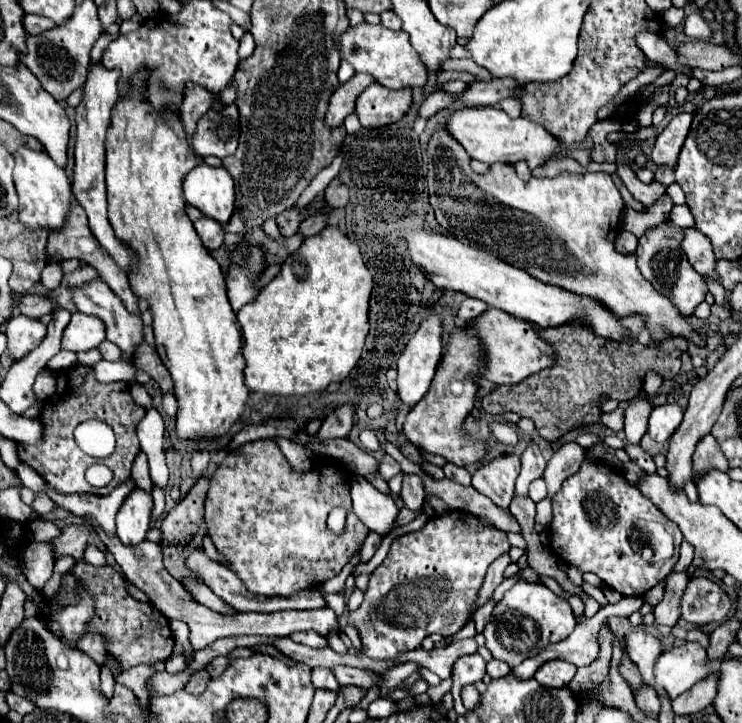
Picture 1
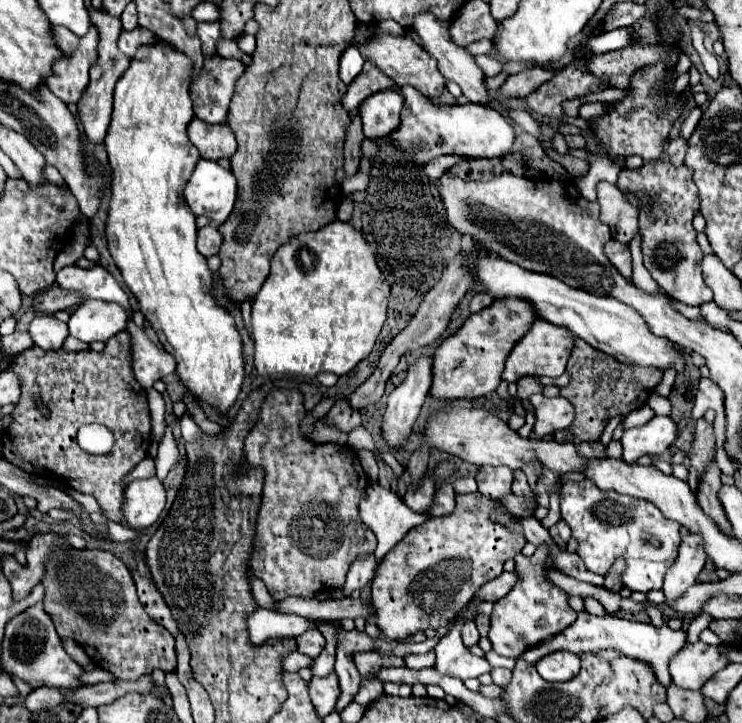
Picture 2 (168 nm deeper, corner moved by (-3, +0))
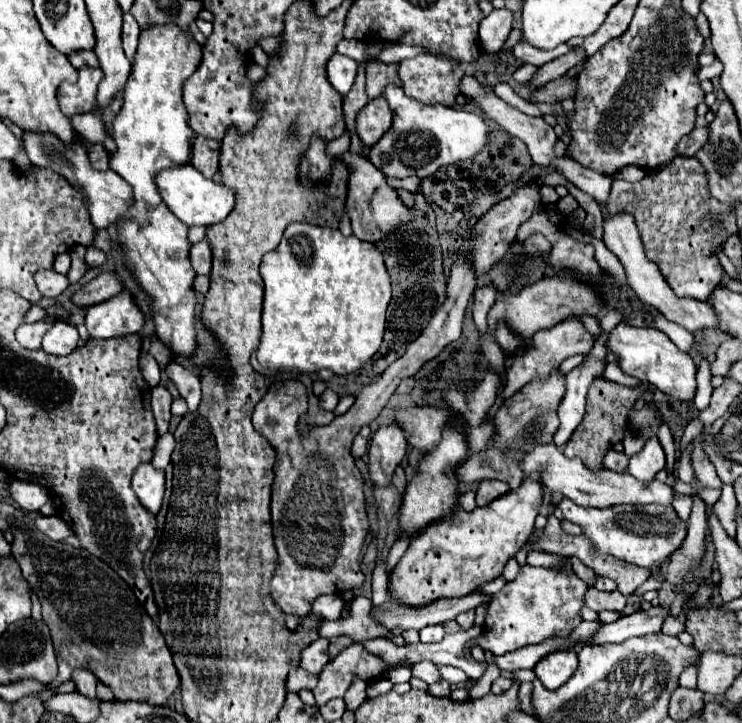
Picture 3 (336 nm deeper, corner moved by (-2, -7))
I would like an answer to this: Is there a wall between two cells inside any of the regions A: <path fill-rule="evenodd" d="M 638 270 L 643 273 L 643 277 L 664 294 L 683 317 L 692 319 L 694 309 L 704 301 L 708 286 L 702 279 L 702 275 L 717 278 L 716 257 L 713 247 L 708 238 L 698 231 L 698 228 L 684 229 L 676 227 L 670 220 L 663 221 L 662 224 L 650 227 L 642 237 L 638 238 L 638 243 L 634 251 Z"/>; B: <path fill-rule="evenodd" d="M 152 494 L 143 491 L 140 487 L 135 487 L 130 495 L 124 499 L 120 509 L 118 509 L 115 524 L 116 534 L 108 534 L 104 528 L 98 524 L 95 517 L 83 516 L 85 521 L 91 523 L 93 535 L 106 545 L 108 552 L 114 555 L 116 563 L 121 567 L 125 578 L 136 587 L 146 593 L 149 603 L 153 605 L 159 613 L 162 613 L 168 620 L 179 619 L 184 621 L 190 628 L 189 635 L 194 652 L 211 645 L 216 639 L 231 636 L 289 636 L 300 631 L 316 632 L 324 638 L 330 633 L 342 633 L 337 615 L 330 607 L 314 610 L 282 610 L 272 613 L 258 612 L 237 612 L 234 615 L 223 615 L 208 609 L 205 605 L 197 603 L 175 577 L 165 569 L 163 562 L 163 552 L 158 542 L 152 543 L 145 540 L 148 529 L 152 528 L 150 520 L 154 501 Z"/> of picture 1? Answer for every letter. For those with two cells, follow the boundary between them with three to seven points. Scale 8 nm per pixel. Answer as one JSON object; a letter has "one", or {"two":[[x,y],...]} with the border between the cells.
{"A":{"two":[[685,230],[680,242],[681,249],[685,253],[687,261],[701,275]]},"B":{"two":[[116,534],[125,544],[132,545],[145,540]]}}

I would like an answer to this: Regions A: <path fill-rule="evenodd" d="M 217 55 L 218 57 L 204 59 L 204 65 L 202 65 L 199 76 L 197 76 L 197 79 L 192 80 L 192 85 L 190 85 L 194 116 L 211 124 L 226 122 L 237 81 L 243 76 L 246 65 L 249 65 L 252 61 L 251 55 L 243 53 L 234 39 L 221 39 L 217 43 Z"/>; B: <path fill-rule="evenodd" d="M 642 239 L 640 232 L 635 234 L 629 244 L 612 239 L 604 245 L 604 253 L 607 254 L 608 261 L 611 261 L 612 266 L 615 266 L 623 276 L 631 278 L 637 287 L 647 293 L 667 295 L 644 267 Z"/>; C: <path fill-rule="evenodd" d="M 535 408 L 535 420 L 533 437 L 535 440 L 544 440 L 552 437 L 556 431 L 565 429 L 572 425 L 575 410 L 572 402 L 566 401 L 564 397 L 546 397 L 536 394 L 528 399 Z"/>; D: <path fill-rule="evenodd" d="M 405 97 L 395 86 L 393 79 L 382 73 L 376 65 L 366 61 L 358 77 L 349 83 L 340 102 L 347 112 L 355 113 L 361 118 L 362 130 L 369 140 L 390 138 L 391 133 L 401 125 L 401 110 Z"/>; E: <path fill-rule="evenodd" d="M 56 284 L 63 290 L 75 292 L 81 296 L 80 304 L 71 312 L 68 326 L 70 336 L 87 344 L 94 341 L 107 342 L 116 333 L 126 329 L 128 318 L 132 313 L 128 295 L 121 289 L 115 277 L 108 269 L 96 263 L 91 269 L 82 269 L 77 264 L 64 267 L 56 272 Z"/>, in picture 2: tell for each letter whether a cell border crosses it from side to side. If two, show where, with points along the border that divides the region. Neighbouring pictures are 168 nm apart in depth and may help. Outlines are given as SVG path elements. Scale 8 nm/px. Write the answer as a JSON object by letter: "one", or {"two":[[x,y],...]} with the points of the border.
{"A":{"two":[[218,56],[236,58],[245,65]]},"B":{"two":[[629,244],[631,261],[631,277]]},"C":"one","D":{"two":[[395,88],[383,88],[373,92],[360,103],[357,111]]},"E":{"two":[[80,304],[86,300],[104,300],[120,304],[130,313]]}}

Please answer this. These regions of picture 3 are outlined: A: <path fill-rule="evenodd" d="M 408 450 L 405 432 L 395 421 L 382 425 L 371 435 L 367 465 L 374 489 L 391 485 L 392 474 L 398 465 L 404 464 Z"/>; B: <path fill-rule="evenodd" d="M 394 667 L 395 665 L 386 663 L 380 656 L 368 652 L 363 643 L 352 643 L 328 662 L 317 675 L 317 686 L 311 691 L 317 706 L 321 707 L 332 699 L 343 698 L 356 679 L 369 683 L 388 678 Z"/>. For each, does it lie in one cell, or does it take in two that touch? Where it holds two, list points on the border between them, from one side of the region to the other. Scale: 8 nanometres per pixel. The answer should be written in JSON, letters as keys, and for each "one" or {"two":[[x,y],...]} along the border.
{"A":"one","B":"one"}

